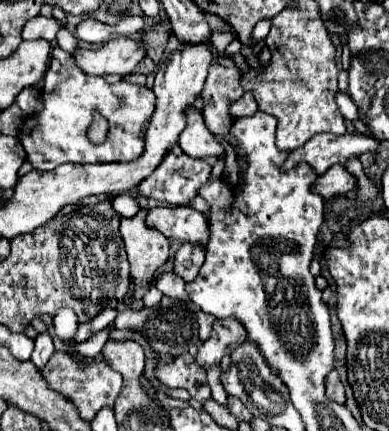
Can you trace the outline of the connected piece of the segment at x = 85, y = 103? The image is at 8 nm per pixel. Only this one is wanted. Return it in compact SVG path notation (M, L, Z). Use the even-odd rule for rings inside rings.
M52 42L52 60L50 68L44 76L44 110L36 116L26 118L26 124L20 132L20 142L26 150L26 160L32 162L36 170L52 170L60 164L74 162L74 164L86 164L86 162L130 162L134 158L142 156L144 150L144 134L148 128L148 122L156 110L156 96L150 88L142 88L130 82L116 82L108 84L102 76L88 76L84 74L72 60L68 52L64 52L56 42ZM100 114L108 120L108 136L102 144L92 144L88 138L88 128L94 120L94 116Z

